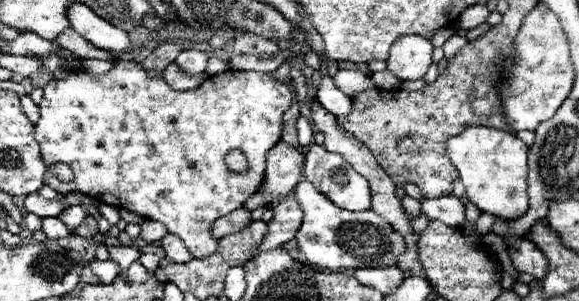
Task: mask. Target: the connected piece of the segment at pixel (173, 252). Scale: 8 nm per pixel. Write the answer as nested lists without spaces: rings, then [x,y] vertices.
[[[166,234],[166,236],[160,240],[160,244],[162,244],[164,252],[166,252],[166,258],[170,258],[170,260],[174,260],[174,262],[188,262],[188,260],[194,258],[194,256],[190,254],[190,250],[186,250],[184,242],[182,242],[178,236],[174,236],[174,234]]]

